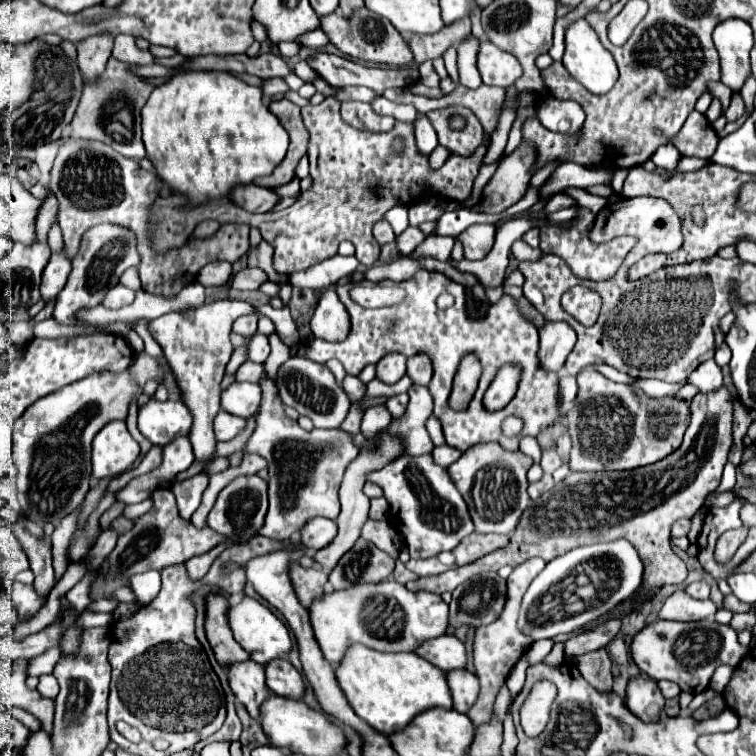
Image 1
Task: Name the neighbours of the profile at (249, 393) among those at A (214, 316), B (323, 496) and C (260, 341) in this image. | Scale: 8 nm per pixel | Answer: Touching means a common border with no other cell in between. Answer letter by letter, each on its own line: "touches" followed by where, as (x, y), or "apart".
A: touches (219, 400)
B: touches (261, 399)
C: apart

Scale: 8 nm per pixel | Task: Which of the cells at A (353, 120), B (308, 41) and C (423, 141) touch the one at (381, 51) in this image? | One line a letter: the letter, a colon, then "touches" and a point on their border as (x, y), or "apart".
A: apart
B: touches (325, 33)
C: apart

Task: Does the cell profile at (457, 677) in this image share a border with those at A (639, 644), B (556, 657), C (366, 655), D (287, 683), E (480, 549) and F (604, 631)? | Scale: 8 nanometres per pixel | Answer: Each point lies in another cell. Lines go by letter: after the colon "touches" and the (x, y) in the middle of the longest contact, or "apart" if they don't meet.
A: apart
B: apart
C: touches (448, 690)
D: apart
E: apart
F: apart

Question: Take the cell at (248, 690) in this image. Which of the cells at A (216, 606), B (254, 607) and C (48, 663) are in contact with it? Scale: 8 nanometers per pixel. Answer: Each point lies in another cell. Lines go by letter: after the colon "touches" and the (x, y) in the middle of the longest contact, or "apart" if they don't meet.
A: touches (236, 661)
B: touches (256, 661)
C: apart

